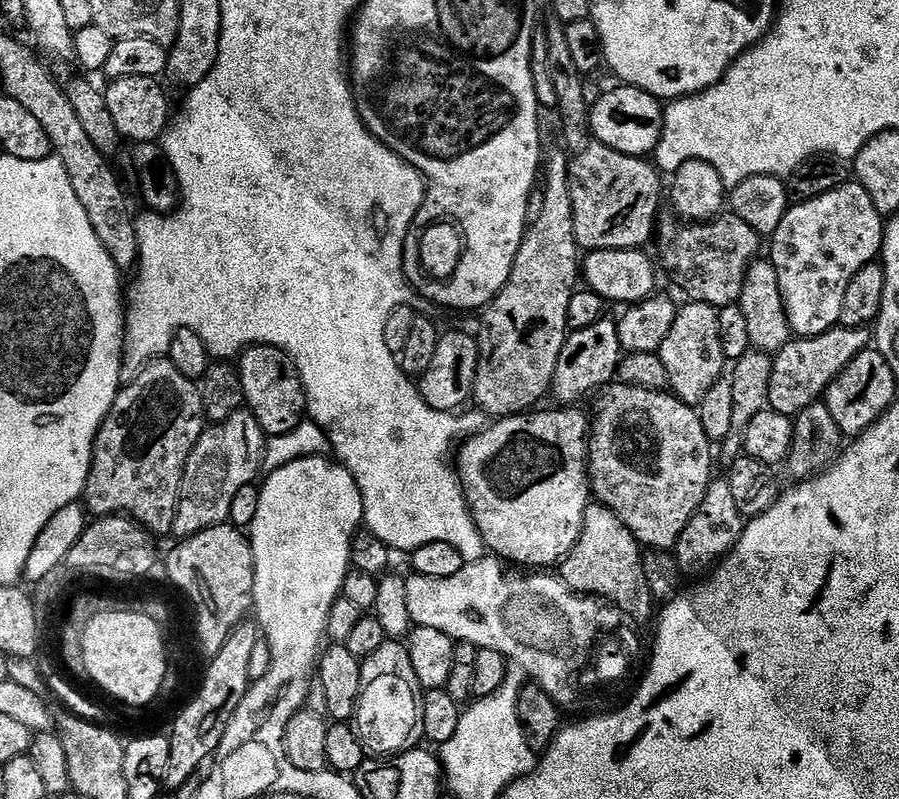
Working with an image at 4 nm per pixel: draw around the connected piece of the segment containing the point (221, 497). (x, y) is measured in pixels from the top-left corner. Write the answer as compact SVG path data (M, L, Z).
M237 410L225 415L221 424L205 427L202 438L196 443L184 472L180 509L176 512L174 532L180 538L225 523L232 515L236 495L257 479L260 463L266 460L266 428L256 421L254 413L248 411Z

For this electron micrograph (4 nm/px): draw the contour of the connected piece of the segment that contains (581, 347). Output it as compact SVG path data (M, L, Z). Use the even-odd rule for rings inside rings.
M601 318L594 321L590 326L575 329L569 335L566 346L562 346L562 354L558 358L558 370L552 379L550 393L551 399L556 399L553 401L557 405L579 405L581 403L579 400L583 396L590 395L595 388L601 387L600 389L603 389L613 379L611 376L619 368L621 371L622 361L626 356L626 351L624 352L626 340L622 335L621 325L617 321L615 324L614 321L608 319Z

